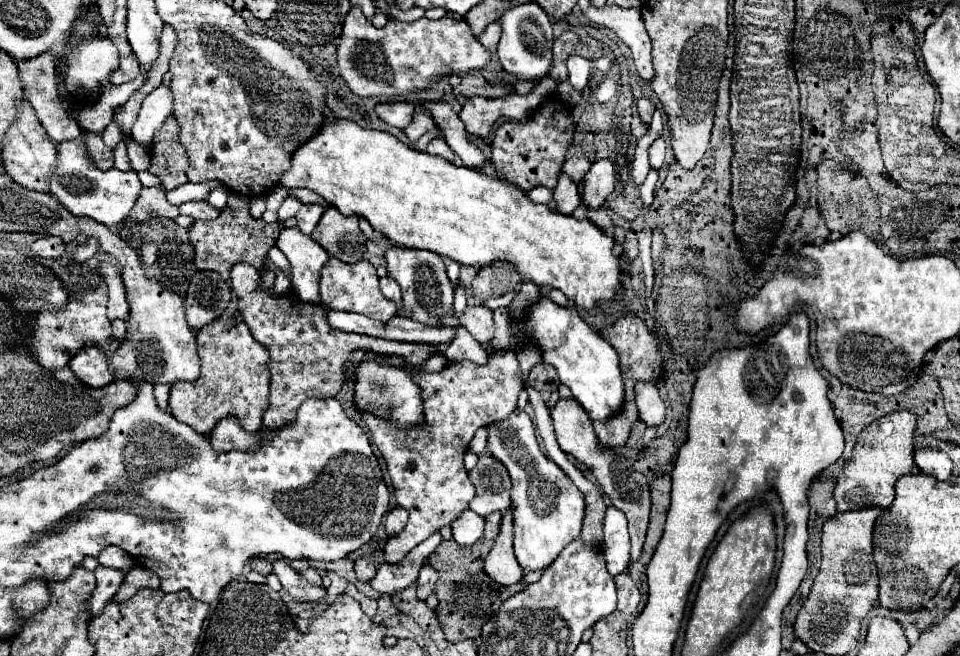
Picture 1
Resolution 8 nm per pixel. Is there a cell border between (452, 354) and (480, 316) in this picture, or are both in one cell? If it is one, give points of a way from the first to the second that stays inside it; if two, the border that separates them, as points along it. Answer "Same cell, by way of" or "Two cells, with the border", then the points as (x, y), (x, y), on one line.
Two cells, with the border (456, 329), (461, 326), (465, 327), (474, 336), (474, 339), (479, 340), (479, 342), (483, 342), (483, 344), (487, 344)

